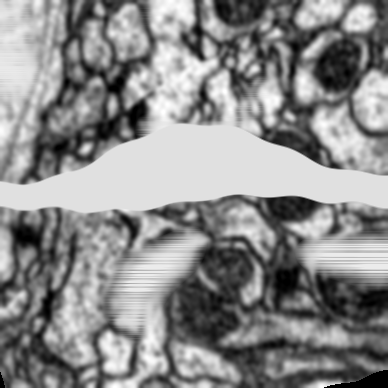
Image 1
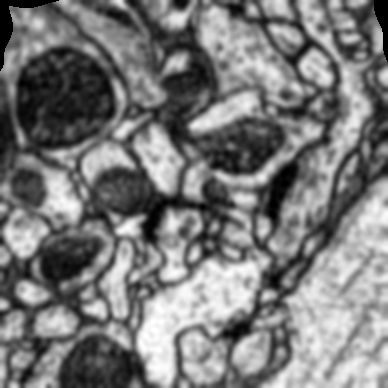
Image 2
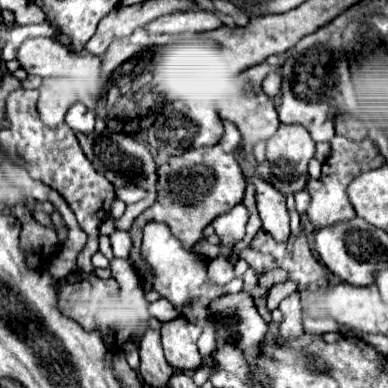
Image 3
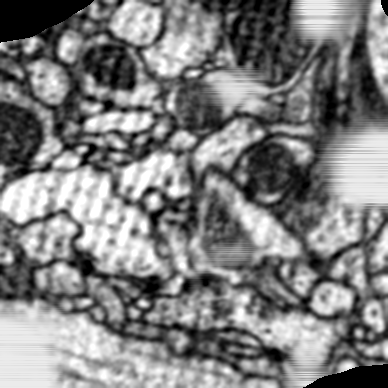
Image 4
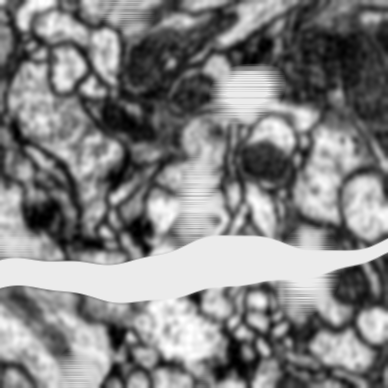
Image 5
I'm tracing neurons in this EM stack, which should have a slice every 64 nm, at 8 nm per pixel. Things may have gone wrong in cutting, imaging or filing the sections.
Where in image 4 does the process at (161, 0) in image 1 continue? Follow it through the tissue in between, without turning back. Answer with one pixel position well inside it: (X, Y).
(115, 242)

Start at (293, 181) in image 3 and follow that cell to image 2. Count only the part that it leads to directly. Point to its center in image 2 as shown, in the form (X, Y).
(119, 187)

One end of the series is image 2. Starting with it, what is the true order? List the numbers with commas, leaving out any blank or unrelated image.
2, 4, 1, 5, 3

